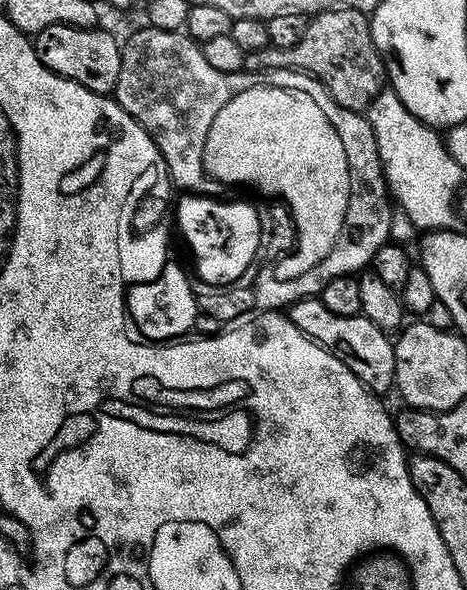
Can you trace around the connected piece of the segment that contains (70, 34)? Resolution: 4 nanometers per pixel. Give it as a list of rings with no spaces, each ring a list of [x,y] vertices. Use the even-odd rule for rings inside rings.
[[[52,24],[52,28],[44,28],[33,35],[34,51],[44,64],[54,74],[61,78],[72,80],[84,88],[97,94],[113,95],[116,80],[120,80],[120,56],[122,48],[119,39],[114,39],[103,28],[76,28],[68,24]]]

